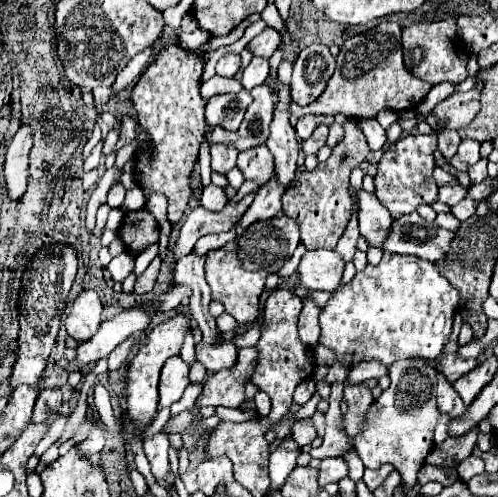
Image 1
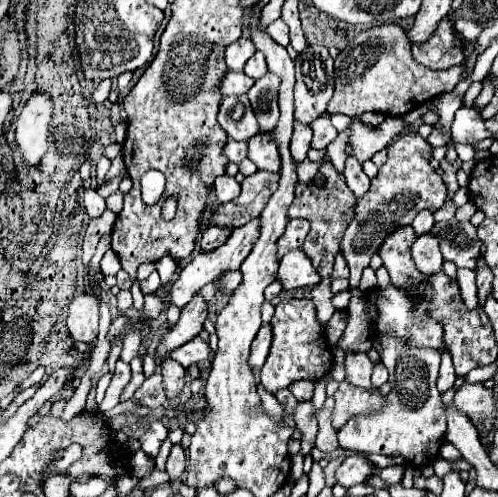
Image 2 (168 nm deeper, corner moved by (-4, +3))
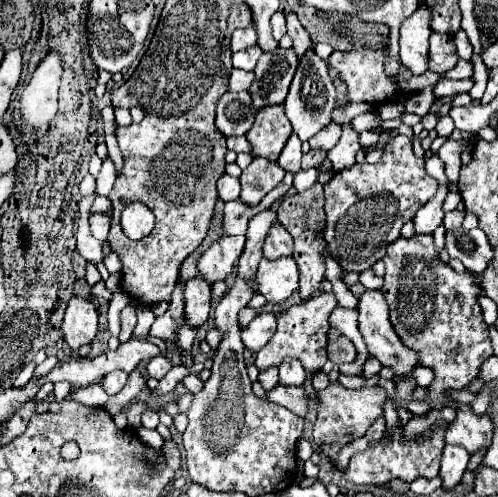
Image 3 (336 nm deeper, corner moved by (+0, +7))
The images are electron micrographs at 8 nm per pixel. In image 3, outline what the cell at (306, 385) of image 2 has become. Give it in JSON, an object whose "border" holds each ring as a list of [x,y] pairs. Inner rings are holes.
{"border":[[[284,360],[280,366],[280,384],[286,386],[302,386],[306,380],[306,372],[300,360]]]}

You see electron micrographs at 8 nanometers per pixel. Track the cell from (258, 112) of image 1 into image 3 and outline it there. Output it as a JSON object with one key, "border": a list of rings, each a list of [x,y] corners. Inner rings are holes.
{"border":[[[276,48],[274,52],[264,52],[256,66],[256,80],[250,86],[252,104],[256,110],[268,104],[282,104],[288,94],[290,82],[298,68],[298,58],[292,48]]]}

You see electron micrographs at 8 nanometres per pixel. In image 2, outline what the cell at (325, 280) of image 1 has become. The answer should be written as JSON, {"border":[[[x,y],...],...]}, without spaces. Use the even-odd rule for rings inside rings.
{"border":[[[300,248],[288,252],[280,260],[280,268],[278,268],[276,276],[282,280],[284,290],[286,288],[316,286],[322,280],[322,276],[318,276],[318,272],[314,272],[314,266],[310,264],[310,258]]]}

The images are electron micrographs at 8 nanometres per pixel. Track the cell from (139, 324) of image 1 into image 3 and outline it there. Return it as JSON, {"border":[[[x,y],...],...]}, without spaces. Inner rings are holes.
{"border":[[[220,238],[202,254],[198,262],[198,274],[208,282],[224,280],[232,272],[238,256],[242,254],[242,248],[244,238]]]}

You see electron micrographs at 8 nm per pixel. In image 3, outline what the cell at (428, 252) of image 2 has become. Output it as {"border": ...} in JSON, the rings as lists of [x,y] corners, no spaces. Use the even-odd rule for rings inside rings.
{"border":[[[444,184],[438,186],[438,192],[432,196],[432,200],[428,200],[414,216],[414,228],[418,234],[432,234],[440,224],[442,224],[442,218],[444,218],[444,212],[442,212],[442,204],[444,204],[444,198],[448,194],[448,188]]]}

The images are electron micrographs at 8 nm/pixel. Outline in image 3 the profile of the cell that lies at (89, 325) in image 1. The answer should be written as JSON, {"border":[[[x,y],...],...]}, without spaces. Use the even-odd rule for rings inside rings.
{"border":[[[80,296],[70,298],[60,330],[66,344],[72,350],[78,350],[80,346],[90,344],[98,330],[98,312],[92,300],[86,300]]]}

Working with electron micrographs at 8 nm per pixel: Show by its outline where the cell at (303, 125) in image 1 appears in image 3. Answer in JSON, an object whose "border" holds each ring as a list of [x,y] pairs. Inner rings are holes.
{"border":[[[290,136],[290,140],[286,142],[280,158],[278,158],[278,166],[284,168],[286,172],[298,172],[300,170],[300,160],[302,160],[302,152],[300,152],[302,142],[298,140],[298,136]]]}

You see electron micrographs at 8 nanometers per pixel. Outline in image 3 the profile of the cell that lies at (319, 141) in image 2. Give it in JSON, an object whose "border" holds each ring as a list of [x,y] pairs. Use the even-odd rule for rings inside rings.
{"border":[[[336,122],[328,124],[316,136],[310,138],[310,148],[318,148],[318,150],[330,150],[330,148],[334,148],[334,144],[338,142],[340,132],[342,132],[342,128]]]}

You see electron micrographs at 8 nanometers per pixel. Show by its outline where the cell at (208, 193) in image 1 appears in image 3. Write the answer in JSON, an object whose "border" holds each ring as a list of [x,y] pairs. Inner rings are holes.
{"border":[[[222,174],[220,180],[218,180],[218,196],[224,202],[236,200],[240,196],[240,180],[238,178],[232,178],[228,174]]]}

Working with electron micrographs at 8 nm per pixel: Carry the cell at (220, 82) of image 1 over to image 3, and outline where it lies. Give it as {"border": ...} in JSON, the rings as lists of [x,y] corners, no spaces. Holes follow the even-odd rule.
{"border":[[[232,70],[232,74],[230,74],[230,90],[232,90],[232,92],[248,90],[252,82],[254,82],[254,72],[246,72],[246,70]]]}

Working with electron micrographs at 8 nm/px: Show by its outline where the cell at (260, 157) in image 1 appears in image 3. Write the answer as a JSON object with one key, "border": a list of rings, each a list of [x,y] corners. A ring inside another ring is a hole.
{"border":[[[272,104],[266,108],[260,108],[256,114],[256,122],[246,134],[254,148],[254,156],[262,156],[270,162],[276,162],[286,140],[290,138],[292,128],[286,120],[282,104]]]}

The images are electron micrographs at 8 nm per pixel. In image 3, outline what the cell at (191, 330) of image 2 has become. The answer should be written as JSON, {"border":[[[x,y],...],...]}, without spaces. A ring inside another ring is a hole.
{"border":[[[194,276],[186,282],[184,286],[184,298],[186,298],[186,324],[188,326],[202,326],[208,320],[208,312],[210,312],[210,296],[212,286],[208,284],[208,280],[202,280],[202,276]]]}

